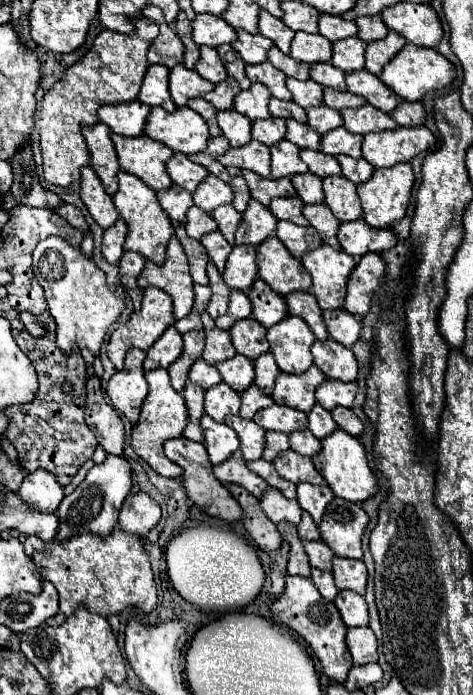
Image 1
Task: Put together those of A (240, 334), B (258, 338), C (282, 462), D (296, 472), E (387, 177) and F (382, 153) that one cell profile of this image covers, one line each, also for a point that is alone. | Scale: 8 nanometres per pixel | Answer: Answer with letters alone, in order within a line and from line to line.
A B
C D
E
F

